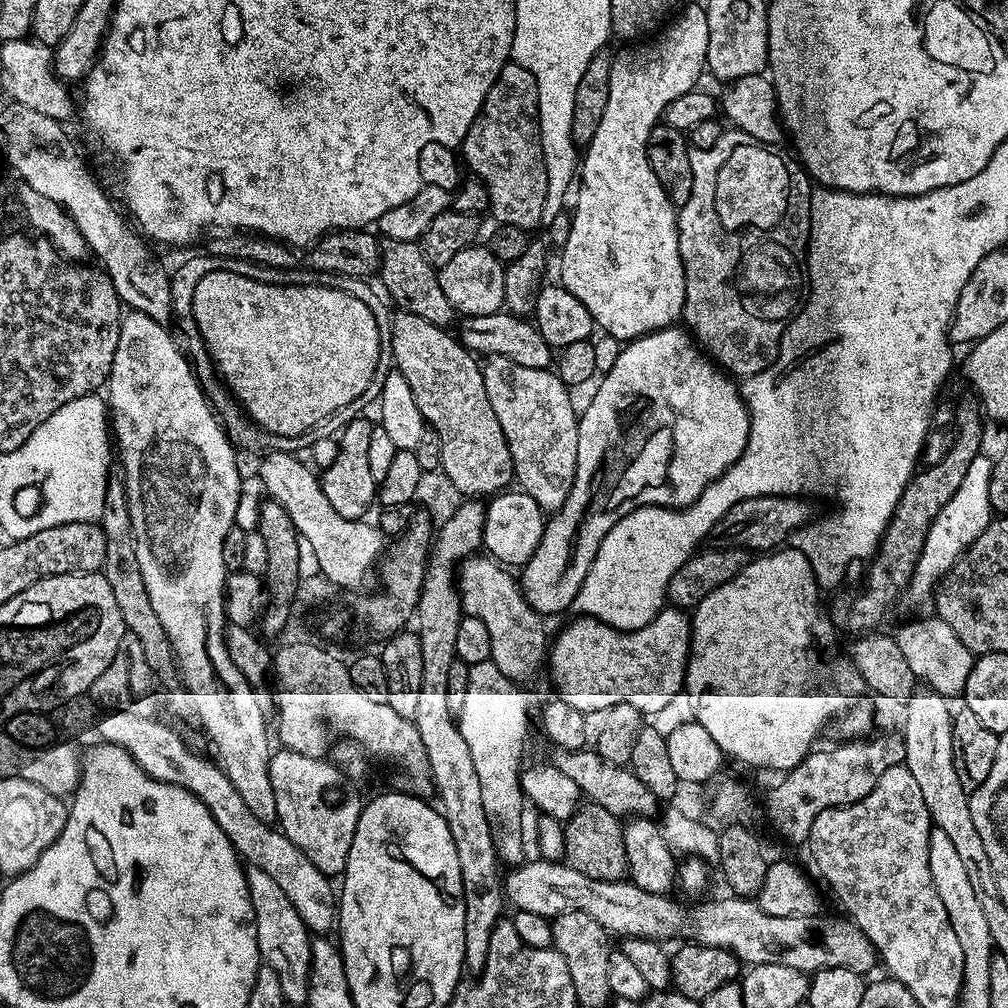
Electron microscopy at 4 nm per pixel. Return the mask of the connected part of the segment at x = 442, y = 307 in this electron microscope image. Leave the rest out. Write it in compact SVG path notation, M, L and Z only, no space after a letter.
M384 240L380 245L380 270L378 280L384 283L388 296L399 311L409 312L418 318L426 318L434 326L449 327L454 310L442 294L442 286L437 269L424 256L419 243L411 240Z

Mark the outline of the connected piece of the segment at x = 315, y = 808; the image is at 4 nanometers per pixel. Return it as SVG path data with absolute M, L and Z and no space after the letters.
M280 750L269 760L268 769L280 831L303 850L306 858L310 858L318 870L330 878L336 878L346 866L362 804L356 800L344 800L341 804L327 804L324 801L324 795L342 780L339 767L327 762L324 758L306 757L302 753Z

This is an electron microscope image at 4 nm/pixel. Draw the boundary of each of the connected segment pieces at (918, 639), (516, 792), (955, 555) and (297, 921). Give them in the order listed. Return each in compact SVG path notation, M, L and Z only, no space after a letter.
M931 619L912 620L909 624L902 625L894 632L897 646L902 650L907 665L913 670L921 685L927 686L945 698L959 697L966 686L966 678L970 678L974 653L966 646L962 646L958 634L954 634L954 630L950 630L950 626L946 626L944 620Z
M491 660L471 665L465 702L457 721L480 779L484 808L491 819L505 827L505 832L495 833L496 853L499 861L510 868L519 867L526 860L522 836L518 832L522 812L526 809L526 798L520 786L520 762L528 732L528 700L517 688L515 681L501 674Z
M977 462L970 466L966 478L962 478L962 486L942 506L938 518L930 526L926 534L926 542L922 554L918 558L916 573L908 583L908 587L902 597L903 603L908 603L912 608L924 608L933 603L934 589L946 573L956 566L957 560L962 555L962 550L967 548L969 543L976 539L977 535L986 530L986 526L992 523L994 513L990 502L990 478L992 477L991 467L984 462Z
M249 867L248 893L254 910L256 923L256 941L260 947L260 958L263 963L274 966L278 974L278 982L282 982L282 994L289 1005L308 1003L308 967L312 961L312 940L308 927L302 922L298 910L294 910L294 902L286 898L282 886L270 878L263 870Z

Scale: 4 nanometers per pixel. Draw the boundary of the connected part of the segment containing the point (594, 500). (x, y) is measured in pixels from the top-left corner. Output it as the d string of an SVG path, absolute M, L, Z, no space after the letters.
M683 327L663 328L657 332L639 336L637 340L627 341L621 348L624 349L617 354L616 361L608 368L608 373L604 377L602 377L603 375L599 377L600 385L597 386L592 401L579 413L578 462L576 463L574 486L570 486L570 494L564 499L563 506L556 513L547 517L541 544L534 550L530 560L525 562L518 576L518 583L524 592L526 602L530 602L534 611L545 617L552 616L555 612L564 612L567 608L571 609L575 605L578 590L598 554L598 546L602 546L602 538L606 538L606 534L610 534L610 530L623 516L639 508L646 508L649 504L659 508L689 508L700 497L702 490L706 490L706 486L717 483L722 473L734 462L738 462L738 458L746 450L750 422L748 421L748 407L744 405L739 387L735 383L732 385L727 380L729 377L701 351L695 339Z

